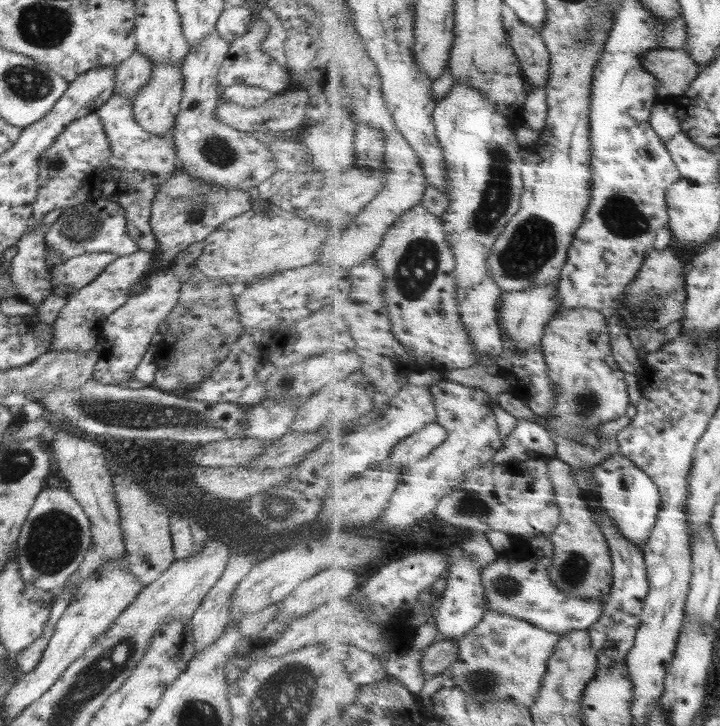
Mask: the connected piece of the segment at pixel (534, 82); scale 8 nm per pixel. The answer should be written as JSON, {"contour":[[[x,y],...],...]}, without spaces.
{"contour":[[[524,21],[509,29],[509,41],[518,53],[524,78],[532,87],[547,88],[551,78],[551,50],[541,32]]]}

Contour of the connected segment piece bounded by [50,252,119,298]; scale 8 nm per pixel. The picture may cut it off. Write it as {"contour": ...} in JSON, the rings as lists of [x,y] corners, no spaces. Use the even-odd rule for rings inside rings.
{"contour":[[[86,252],[72,257],[51,270],[51,289],[56,296],[66,297],[90,284],[110,264],[119,257],[113,252]]]}

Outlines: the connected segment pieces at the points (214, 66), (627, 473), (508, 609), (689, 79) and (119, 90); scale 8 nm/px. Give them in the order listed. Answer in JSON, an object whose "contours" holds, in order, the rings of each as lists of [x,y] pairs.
{"contours":[[[[214,28],[210,35],[202,39],[202,43],[191,46],[184,57],[181,68],[184,96],[173,126],[173,143],[180,162],[177,170],[187,172],[192,178],[219,184],[220,187],[249,190],[270,178],[277,166],[268,146],[250,133],[228,126],[215,115],[214,111],[221,100],[217,73],[222,69],[229,48],[230,43],[226,43]]],[[[614,456],[594,469],[596,482],[600,484],[600,500],[598,504],[589,500],[592,513],[602,505],[608,517],[616,523],[619,531],[634,544],[644,547],[652,538],[652,531],[658,523],[662,510],[663,496],[660,486],[630,457]]],[[[542,534],[534,544],[535,554],[530,559],[508,561],[506,557],[500,556],[486,567],[483,573],[487,610],[517,616],[561,636],[566,632],[587,630],[596,624],[605,614],[605,604],[609,596],[594,600],[578,598],[560,591],[550,574],[550,568],[555,560],[555,548],[556,545],[550,535]]],[[[654,49],[643,56],[643,65],[662,80],[661,98],[681,97],[704,70],[687,49]]],[[[135,49],[130,58],[123,60],[115,68],[114,95],[136,98],[140,88],[148,82],[153,67],[153,62]]]]}

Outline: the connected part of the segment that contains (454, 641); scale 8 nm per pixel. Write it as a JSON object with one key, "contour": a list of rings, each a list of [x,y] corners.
{"contour":[[[442,638],[440,641],[428,647],[423,661],[425,676],[429,679],[436,674],[446,674],[452,664],[460,656],[460,641],[464,638]]]}

